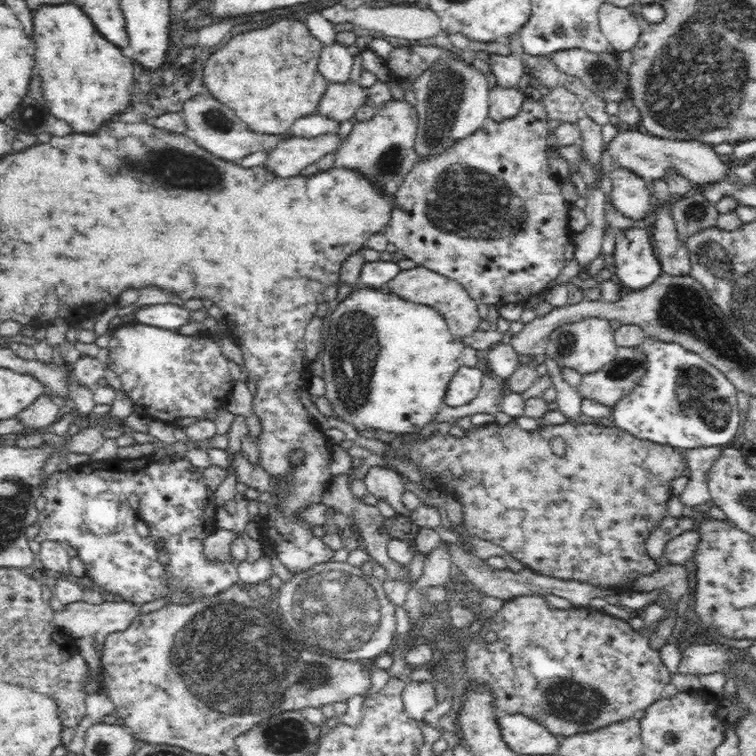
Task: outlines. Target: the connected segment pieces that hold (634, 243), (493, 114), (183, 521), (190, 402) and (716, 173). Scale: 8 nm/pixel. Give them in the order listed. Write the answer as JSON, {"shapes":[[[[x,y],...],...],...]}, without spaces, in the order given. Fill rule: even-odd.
{"shapes":[[[[630,227],[617,231],[614,236],[614,280],[632,290],[646,288],[661,271],[661,264],[654,255],[651,237],[646,229]]],[[[494,88],[488,96],[488,118],[492,122],[502,124],[506,120],[516,118],[523,107],[527,96],[520,90],[503,90]]],[[[143,456],[139,459],[108,459],[105,461],[88,462],[80,466],[69,467],[66,471],[55,471],[48,479],[40,478],[40,492],[41,495],[46,497],[46,513],[48,513],[48,519],[34,531],[33,538],[41,543],[44,540],[56,540],[58,542],[67,542],[72,547],[78,550],[78,555],[86,565],[87,576],[93,581],[94,584],[102,587],[106,591],[117,593],[120,596],[130,597],[136,596],[136,600],[148,602],[154,599],[164,598],[167,603],[174,604],[189,604],[193,602],[195,597],[212,596],[222,592],[222,590],[228,588],[232,584],[239,584],[238,569],[232,561],[228,562],[216,562],[216,564],[206,564],[204,562],[204,553],[202,552],[202,546],[204,546],[204,540],[217,530],[216,512],[217,507],[213,499],[213,491],[204,483],[204,477],[202,476],[201,469],[194,467],[187,458],[177,460],[165,460],[158,456]],[[138,520],[142,520],[146,523],[150,534],[148,536],[139,536],[138,530],[136,530],[136,523]],[[160,556],[166,556],[168,558],[168,564],[163,566]],[[172,574],[172,586],[164,586],[164,580]]],[[[138,322],[112,329],[107,347],[111,362],[109,367],[120,380],[122,393],[134,402],[136,408],[155,419],[170,422],[182,417],[200,418],[206,412],[222,407],[224,399],[233,387],[228,372],[228,359],[222,355],[212,338],[202,338],[198,334],[186,336],[177,331]]],[[[638,131],[619,132],[603,146],[608,160],[615,169],[632,173],[642,180],[663,178],[668,168],[676,166],[694,184],[709,183],[722,180],[729,166],[718,158],[718,154],[708,143],[692,141],[668,140],[656,135]]]]}

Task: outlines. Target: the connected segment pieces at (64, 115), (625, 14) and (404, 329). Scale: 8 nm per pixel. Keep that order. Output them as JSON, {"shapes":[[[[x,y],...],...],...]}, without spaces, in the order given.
{"shapes":[[[[78,3],[41,4],[31,15],[30,38],[36,46],[34,72],[42,82],[42,94],[56,118],[68,120],[76,132],[88,132],[128,104],[124,90],[138,76],[137,63],[128,51],[99,32],[91,16]]],[[[605,2],[604,6],[600,8],[600,29],[602,33],[607,37],[610,44],[610,49],[620,54],[625,51],[630,51],[636,47],[641,40],[642,32],[638,21],[634,18],[632,10],[626,8],[616,8],[615,6],[610,6]]],[[[355,290],[348,298],[344,299],[335,311],[329,311],[322,326],[323,346],[320,347],[318,356],[320,357],[320,368],[324,369],[323,379],[325,380],[325,397],[330,403],[332,414],[340,422],[350,424],[356,432],[370,435],[375,432],[384,432],[384,434],[418,434],[426,430],[432,422],[436,422],[436,416],[446,405],[445,398],[448,392],[452,378],[458,369],[463,366],[474,366],[477,363],[476,350],[464,345],[462,341],[455,337],[448,328],[447,322],[435,309],[424,304],[415,304],[402,300],[383,290]]]]}

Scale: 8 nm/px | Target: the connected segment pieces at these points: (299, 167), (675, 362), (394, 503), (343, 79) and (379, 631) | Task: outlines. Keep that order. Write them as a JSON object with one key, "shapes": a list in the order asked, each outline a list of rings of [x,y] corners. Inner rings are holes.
{"shapes":[[[[338,129],[312,138],[287,136],[268,152],[265,166],[278,176],[296,177],[308,166],[316,165],[324,156],[335,154],[343,146],[344,140]]],[[[649,339],[640,347],[648,353],[648,374],[626,398],[612,408],[614,426],[629,432],[643,441],[669,445],[681,451],[693,448],[726,449],[743,432],[744,412],[738,404],[738,387],[719,368],[710,364],[704,357],[679,344]]],[[[380,466],[369,468],[363,478],[366,490],[378,501],[382,501],[396,511],[403,510],[402,494],[404,492],[404,478],[393,469]]],[[[338,43],[325,46],[322,50],[320,61],[317,64],[320,75],[331,84],[346,84],[350,82],[354,70],[354,58],[346,46]]],[[[322,562],[292,576],[280,584],[271,603],[279,613],[282,623],[299,634],[305,634],[305,642],[324,649],[324,654],[346,661],[369,664],[378,655],[391,650],[398,639],[396,628],[396,603],[384,588],[383,578],[363,578],[358,566],[345,562]]]]}

